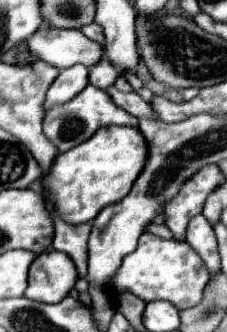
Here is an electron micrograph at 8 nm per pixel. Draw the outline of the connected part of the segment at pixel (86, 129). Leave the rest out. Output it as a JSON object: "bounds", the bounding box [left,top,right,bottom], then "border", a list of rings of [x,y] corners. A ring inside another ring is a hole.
{"bounds":[44,85,138,151],"border":[[[88,85],[86,89],[82,89],[80,95],[76,95],[72,101],[64,105],[52,105],[52,109],[46,111],[44,115],[44,133],[60,151],[68,151],[88,141],[100,127],[108,127],[108,125],[130,125],[130,127],[134,125],[136,127],[138,121],[136,117],[132,117],[130,113],[114,105],[106,91],[96,89],[94,85]]]}

